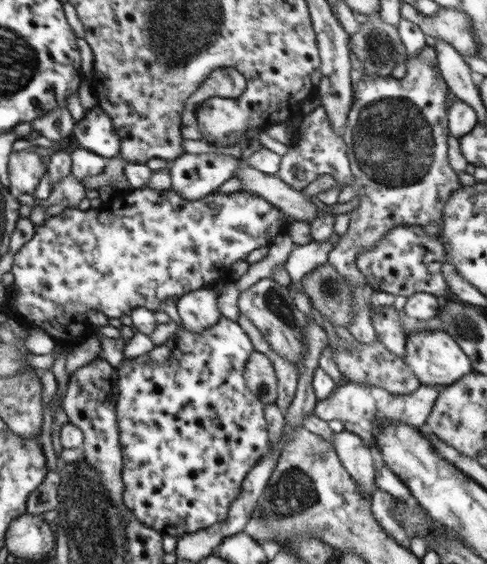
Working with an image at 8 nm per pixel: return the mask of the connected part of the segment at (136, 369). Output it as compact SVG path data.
M222 316L217 323L205 328L201 333L186 333L182 330L177 329L177 332L170 336L164 344L158 346L155 345L153 351L149 351L139 357L127 358L122 361L121 366L121 431L125 431L125 483L124 483L124 497L123 503L125 507L135 515L135 519L138 519L141 523L146 524L147 527L159 531L161 534L167 534L171 537L183 536L184 534L192 534L199 530L216 525L216 523L224 522L228 518L229 511L231 510L232 504L236 501L237 497L240 497L241 491L243 490L244 480L251 473L253 466L260 461L260 458L268 453L269 448L269 432L267 431L267 421L263 417L263 403L261 403L261 397L253 394L248 383L245 383L245 371L247 370L249 359L252 357L255 349L249 340L249 336L242 329L241 325L229 317Z

